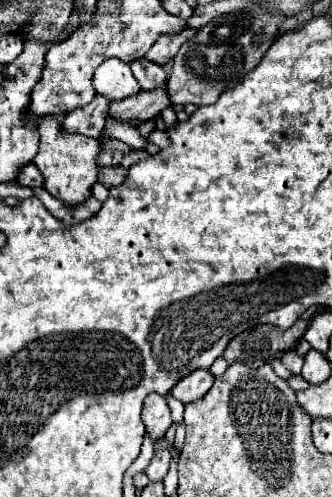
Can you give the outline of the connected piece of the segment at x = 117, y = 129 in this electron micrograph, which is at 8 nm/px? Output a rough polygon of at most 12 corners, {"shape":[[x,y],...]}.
{"shape":[[107,118],[103,132],[131,148],[149,146],[137,128]]}

